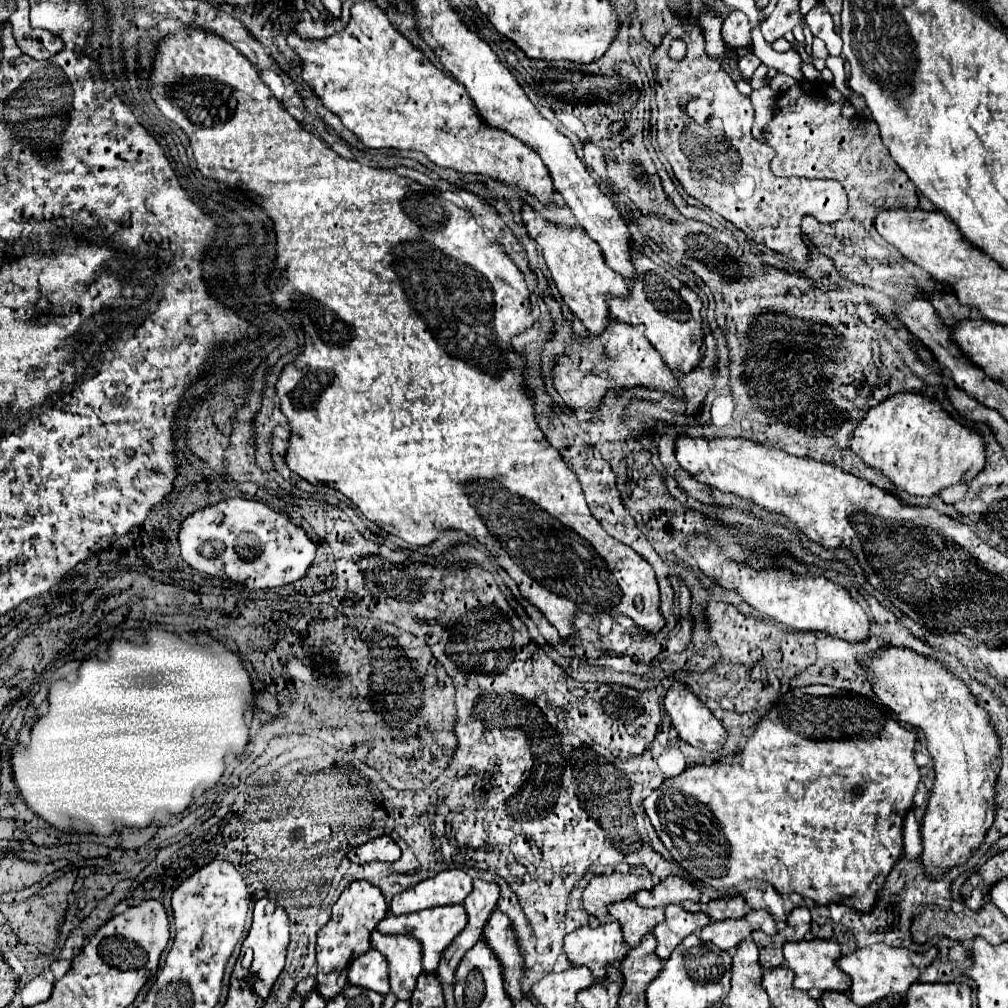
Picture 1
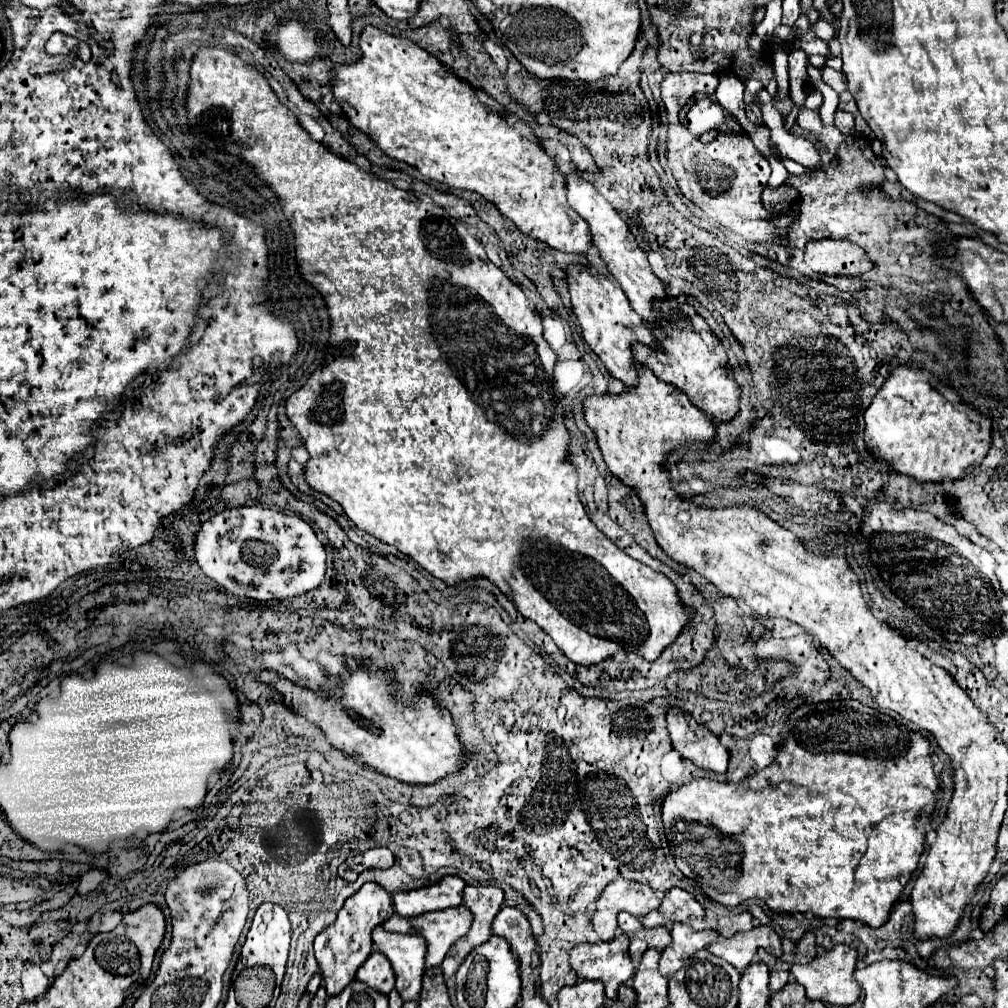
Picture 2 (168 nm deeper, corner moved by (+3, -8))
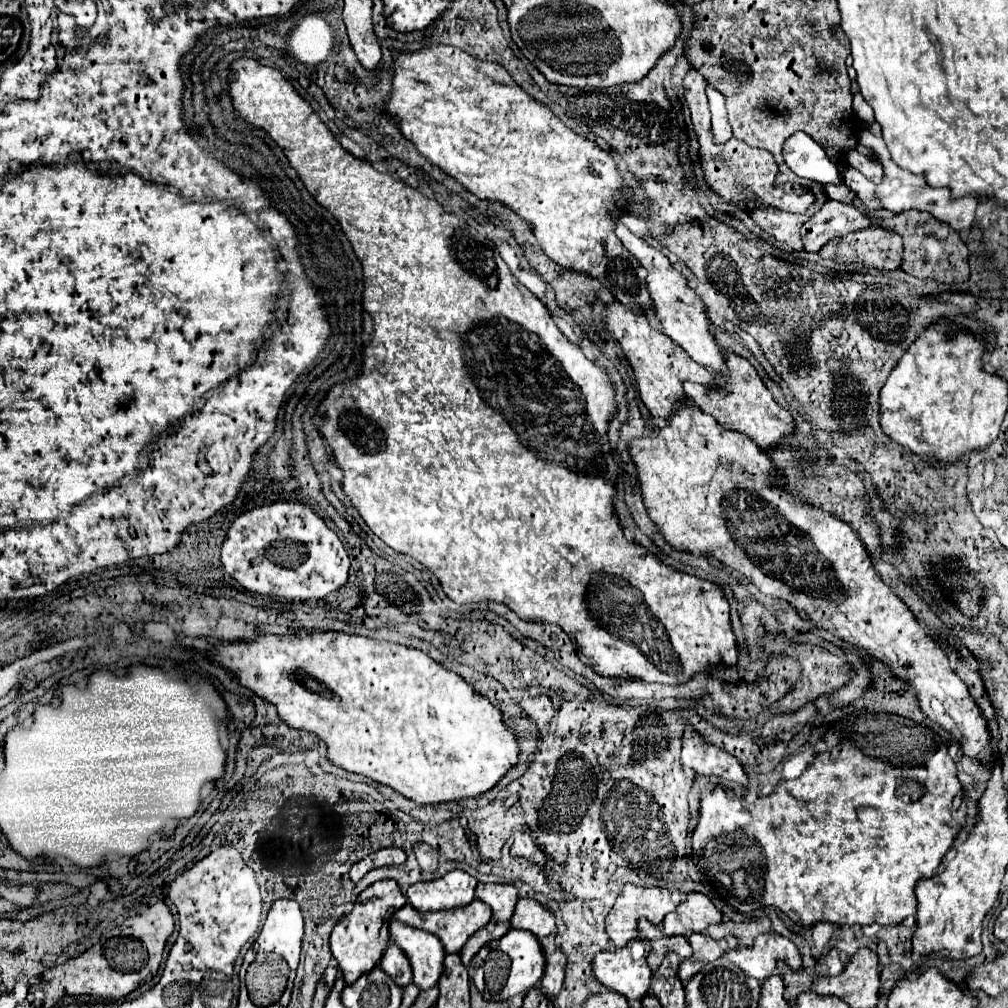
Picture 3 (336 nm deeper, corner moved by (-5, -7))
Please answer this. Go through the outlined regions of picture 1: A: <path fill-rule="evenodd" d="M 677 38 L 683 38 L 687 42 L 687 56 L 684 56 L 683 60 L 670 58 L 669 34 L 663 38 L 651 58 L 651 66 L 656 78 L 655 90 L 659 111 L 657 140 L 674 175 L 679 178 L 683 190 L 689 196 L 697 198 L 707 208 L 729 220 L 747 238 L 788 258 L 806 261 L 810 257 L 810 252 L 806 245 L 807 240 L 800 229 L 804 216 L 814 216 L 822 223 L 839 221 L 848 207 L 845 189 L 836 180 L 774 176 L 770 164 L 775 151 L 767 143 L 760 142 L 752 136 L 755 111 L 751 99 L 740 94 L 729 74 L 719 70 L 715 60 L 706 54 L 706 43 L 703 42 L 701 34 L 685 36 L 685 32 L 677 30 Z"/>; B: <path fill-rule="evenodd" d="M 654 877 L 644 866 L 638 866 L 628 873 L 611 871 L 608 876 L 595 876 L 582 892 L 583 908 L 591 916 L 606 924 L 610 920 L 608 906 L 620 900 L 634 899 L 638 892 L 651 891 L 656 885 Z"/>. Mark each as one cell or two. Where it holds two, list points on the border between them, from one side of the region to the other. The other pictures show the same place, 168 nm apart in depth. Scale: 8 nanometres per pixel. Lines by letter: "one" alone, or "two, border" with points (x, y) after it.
A: one
B: one

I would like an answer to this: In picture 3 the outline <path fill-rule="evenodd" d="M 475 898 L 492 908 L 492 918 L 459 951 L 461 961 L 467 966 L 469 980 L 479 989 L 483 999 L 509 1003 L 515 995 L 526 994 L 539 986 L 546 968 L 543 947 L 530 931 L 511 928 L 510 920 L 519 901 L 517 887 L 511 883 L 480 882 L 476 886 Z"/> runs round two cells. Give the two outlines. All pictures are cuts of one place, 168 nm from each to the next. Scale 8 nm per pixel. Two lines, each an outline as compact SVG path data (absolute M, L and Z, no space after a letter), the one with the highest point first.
M477 883L475 898L480 899L492 908L492 918L486 927L480 929L459 951L464 966L469 966L474 955L486 943L504 937L511 929L510 920L519 901L517 887L511 883L495 885L495 883Z
M511 928L504 937L486 943L486 946L478 950L477 955L474 955L472 962L467 966L467 973L483 999L509 1003L515 995L526 994L539 986L545 968L543 947L539 945L536 936L530 931Z

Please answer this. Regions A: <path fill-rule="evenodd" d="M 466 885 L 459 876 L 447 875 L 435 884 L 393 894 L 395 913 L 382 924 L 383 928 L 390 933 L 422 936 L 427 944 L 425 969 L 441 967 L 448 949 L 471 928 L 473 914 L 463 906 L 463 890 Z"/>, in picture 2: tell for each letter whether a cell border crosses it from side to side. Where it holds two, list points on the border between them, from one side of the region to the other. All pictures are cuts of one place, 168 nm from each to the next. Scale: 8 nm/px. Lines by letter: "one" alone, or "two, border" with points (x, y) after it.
A: two, border (462, 905), (407, 917), (395, 913)

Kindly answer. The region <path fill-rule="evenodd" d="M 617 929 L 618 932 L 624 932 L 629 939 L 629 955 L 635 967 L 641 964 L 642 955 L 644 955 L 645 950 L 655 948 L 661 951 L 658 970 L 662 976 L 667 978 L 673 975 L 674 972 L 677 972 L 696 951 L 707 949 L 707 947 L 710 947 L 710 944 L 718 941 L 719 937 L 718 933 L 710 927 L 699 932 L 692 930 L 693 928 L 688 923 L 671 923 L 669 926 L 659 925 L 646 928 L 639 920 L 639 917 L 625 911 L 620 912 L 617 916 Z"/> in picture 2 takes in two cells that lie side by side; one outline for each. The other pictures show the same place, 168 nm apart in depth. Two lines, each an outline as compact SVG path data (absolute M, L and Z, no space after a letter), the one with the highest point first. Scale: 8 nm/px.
M625 911L617 916L617 929L618 932L624 932L629 939L629 955L635 967L641 964L645 950L655 948L661 951L671 942L670 926L659 925L646 928L639 917Z
M671 923L669 926L671 942L661 950L658 965L659 972L667 978L677 972L696 951L707 949L719 937L710 927L699 932L692 930L688 923Z

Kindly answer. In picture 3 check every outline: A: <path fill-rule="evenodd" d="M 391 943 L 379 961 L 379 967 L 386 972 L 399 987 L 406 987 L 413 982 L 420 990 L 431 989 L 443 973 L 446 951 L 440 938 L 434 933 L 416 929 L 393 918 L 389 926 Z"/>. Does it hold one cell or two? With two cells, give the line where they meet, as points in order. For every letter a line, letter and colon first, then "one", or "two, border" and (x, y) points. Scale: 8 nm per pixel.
A: two, border (391, 943), (396, 944), (409, 961), (413, 981)

